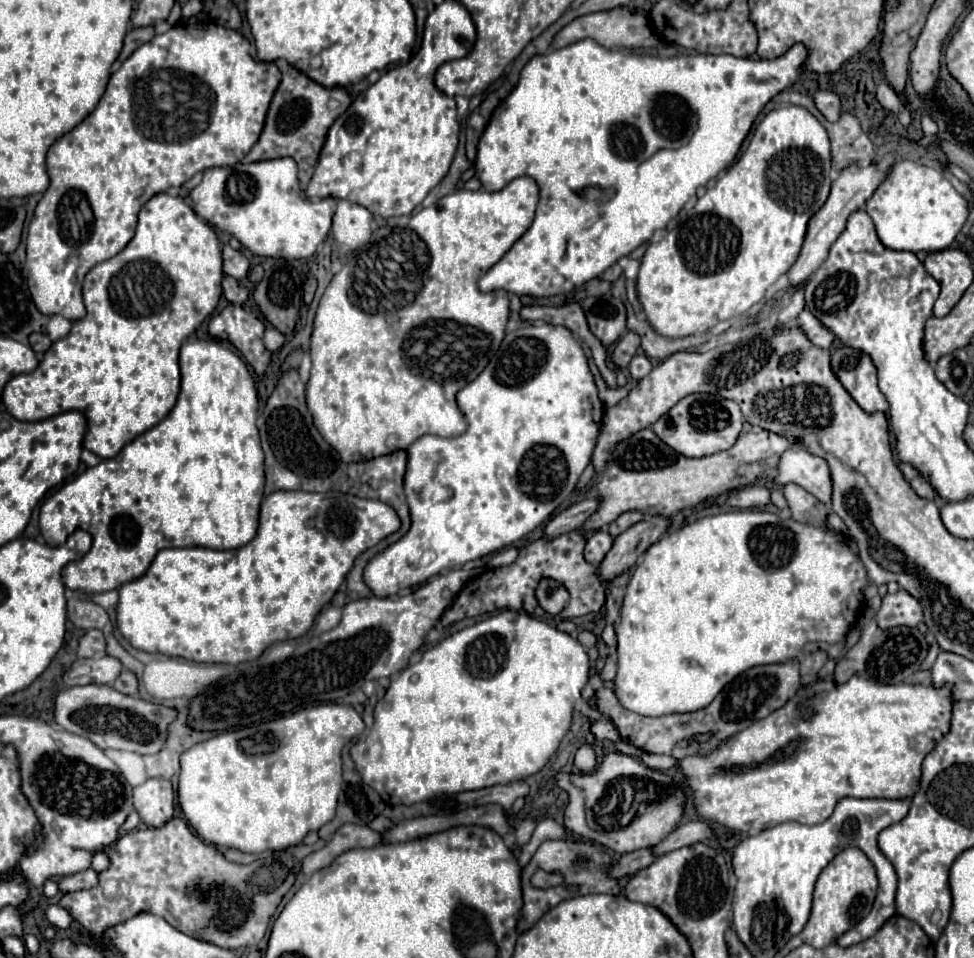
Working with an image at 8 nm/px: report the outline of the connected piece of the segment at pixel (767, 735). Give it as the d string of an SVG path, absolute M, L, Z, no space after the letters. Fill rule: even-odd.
M858 675L850 677L846 683L838 685L834 679L818 679L806 687L800 687L798 693L780 709L772 711L768 717L752 723L750 727L746 727L744 731L736 733L730 741L722 743L716 751L712 751L706 757L684 757L680 761L680 769L686 775L686 785L692 789L696 805L698 805L698 813L700 817L704 817L706 821L718 821L730 829L736 831L750 831L750 829L768 829L774 827L778 823L784 821L798 821L804 825L816 825L826 821L832 813L836 803L842 797L878 797L878 799L912 799L914 793L920 789L920 777L922 777L922 761L924 757L934 749L934 745L938 741L942 741L942 737L950 731L950 717L952 717L952 707L956 703L954 699L954 687L952 685L910 685L910 683L900 683L900 685L882 685L870 679L862 679Z

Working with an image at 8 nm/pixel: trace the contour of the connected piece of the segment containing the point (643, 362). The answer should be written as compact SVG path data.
M636 355L632 361L630 361L630 375L636 379L636 381L640 381L640 379L644 379L650 371L652 371L652 363L650 363L650 359L646 357L646 355Z

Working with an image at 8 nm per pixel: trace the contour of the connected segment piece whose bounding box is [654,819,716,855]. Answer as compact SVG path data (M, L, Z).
M698 819L698 821L690 821L690 823L680 825L678 829L674 829L662 843L658 843L654 847L654 851L656 851L656 855L664 855L668 851L686 847L686 845L694 845L694 843L702 843L702 841L708 841L714 837L716 837L716 833L712 831L712 827L706 821Z

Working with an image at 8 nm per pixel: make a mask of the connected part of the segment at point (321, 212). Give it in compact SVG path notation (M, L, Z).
M292 157L212 167L204 171L202 183L190 191L190 197L198 217L234 235L254 255L284 259L312 257L318 243L326 239L336 209L332 197L322 201L300 197L298 169Z

